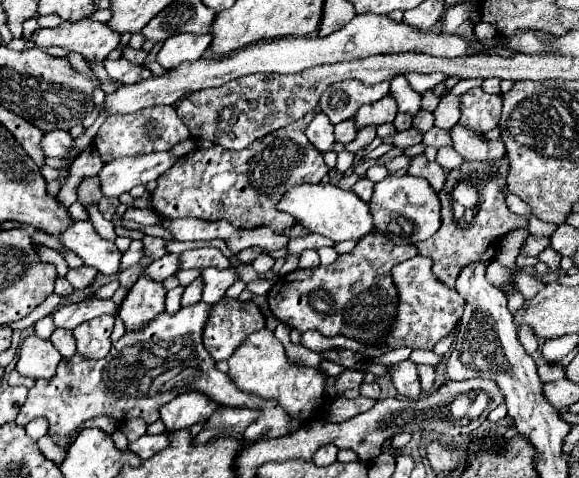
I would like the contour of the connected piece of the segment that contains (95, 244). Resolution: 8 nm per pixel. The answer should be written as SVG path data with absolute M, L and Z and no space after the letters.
M77 221L65 233L61 233L59 241L77 253L85 265L95 267L103 275L119 273L121 251L113 241L105 241L91 225L91 221Z

